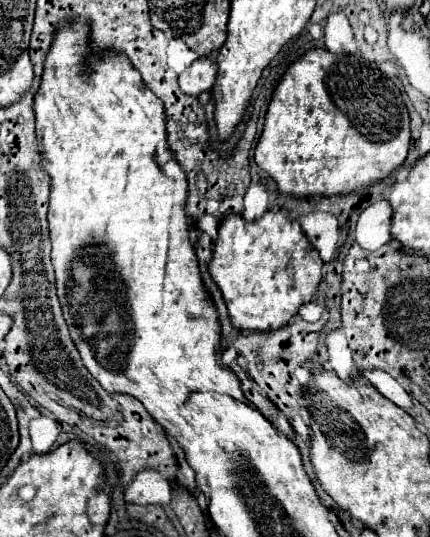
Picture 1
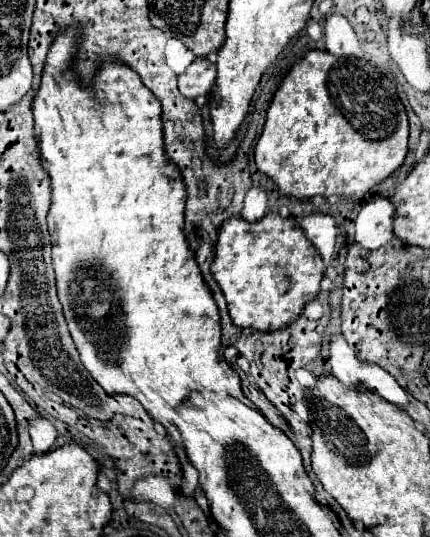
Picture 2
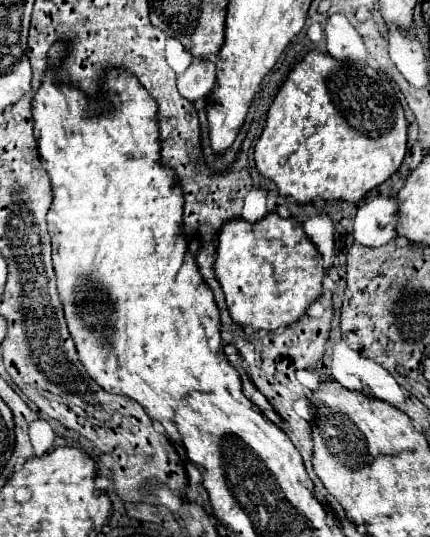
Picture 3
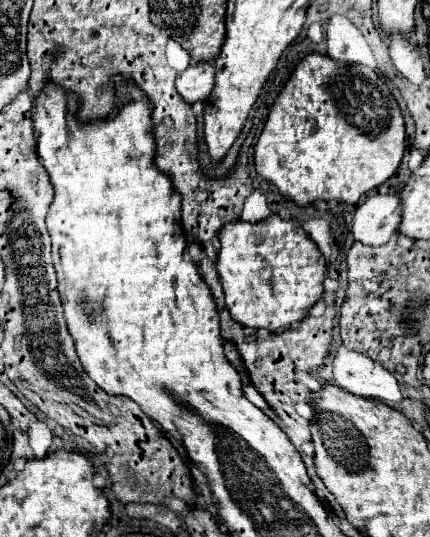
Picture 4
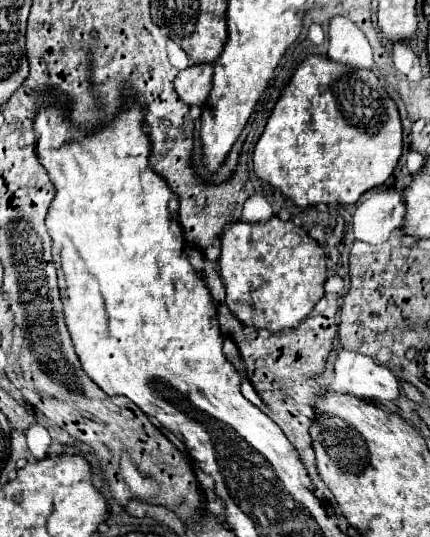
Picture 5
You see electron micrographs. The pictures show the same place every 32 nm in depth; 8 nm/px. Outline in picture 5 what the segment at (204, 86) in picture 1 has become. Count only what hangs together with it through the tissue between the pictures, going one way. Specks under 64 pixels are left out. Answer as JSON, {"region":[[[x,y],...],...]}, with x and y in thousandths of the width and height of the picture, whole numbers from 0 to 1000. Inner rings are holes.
{"region":[[[447,119],[433,130],[414,134],[405,164],[419,186],[428,186],[437,197],[474,194],[493,164],[493,138],[498,138],[493,119]]]}

